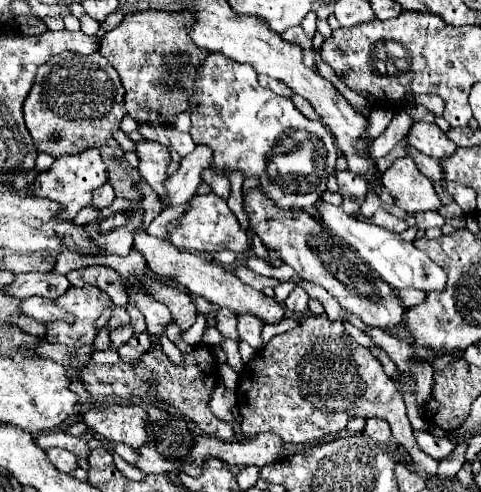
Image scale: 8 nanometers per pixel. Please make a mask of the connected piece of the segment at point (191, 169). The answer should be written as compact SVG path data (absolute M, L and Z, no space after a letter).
M198 144L194 152L184 156L178 172L174 172L166 180L170 206L180 206L188 202L196 194L198 186L202 184L200 174L210 166L212 166L212 150L204 144Z

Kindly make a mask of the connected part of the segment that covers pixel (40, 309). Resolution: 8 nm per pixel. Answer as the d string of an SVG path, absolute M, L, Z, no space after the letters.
M32 296L32 298L22 300L20 308L22 308L22 312L26 316L32 316L34 320L38 320L42 324L50 324L50 322L58 322L58 320L68 322L68 324L74 324L74 314L60 310L50 300L40 298L40 296Z

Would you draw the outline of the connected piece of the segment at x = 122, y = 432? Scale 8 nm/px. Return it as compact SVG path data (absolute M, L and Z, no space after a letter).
M108 406L84 414L84 424L90 430L130 448L140 448L150 438L146 422L148 414L140 406Z

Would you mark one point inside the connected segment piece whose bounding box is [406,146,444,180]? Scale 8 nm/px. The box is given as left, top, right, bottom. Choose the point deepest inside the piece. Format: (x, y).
(430, 167)

